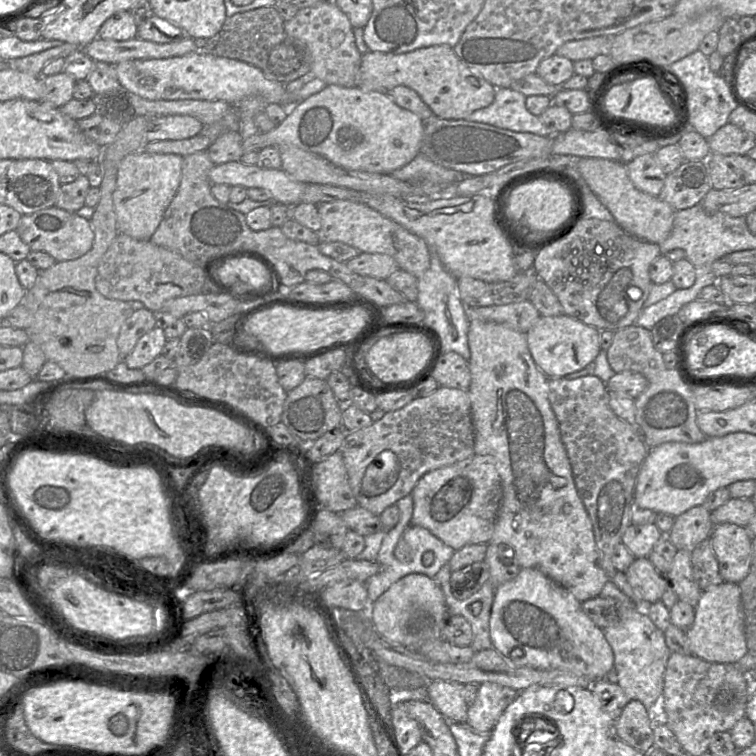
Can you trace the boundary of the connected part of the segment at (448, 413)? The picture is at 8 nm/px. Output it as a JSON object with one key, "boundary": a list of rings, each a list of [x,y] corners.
{"boundary":[[[439,386],[428,396],[416,397],[400,409],[386,412],[370,426],[347,432],[339,451],[357,505],[380,515],[387,507],[411,493],[426,472],[465,460],[474,454],[474,428],[468,390]]]}

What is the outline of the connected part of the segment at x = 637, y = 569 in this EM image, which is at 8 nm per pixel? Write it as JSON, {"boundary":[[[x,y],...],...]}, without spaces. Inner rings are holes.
{"boundary":[[[635,558],[625,575],[635,595],[646,604],[659,601],[669,586],[665,575],[648,558]]]}

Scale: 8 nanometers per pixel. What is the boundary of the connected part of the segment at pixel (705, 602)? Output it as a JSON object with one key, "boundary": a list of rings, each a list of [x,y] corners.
{"boundary":[[[722,582],[703,589],[694,612],[694,621],[685,630],[692,655],[709,662],[734,664],[747,653],[744,611],[737,583]]]}

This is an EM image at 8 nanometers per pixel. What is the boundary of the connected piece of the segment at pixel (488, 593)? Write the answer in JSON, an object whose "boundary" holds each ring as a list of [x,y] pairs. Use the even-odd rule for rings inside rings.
{"boundary":[[[447,563],[434,577],[445,596],[448,615],[463,616],[470,623],[473,632],[471,648],[475,652],[492,648],[490,615],[496,588],[489,579],[479,591],[463,598],[463,592],[454,592],[451,587],[451,573],[452,570]]]}

